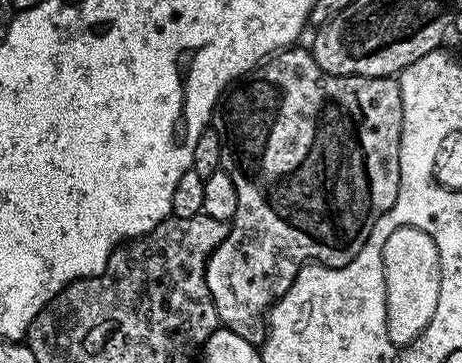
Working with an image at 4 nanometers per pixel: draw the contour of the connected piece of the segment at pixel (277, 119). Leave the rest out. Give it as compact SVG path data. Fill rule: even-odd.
M291 46L282 49L281 52L274 53L273 56L262 61L257 68L253 68L251 72L246 72L239 78L233 80L227 88L220 94L220 98L214 107L212 117L212 127L216 130L216 134L220 138L220 168L228 174L228 178L232 178L232 183L236 185L236 214L234 219L229 221L230 229L228 230L228 238L224 238L224 242L220 242L220 246L216 246L216 250L208 258L206 263L206 281L208 282L208 294L212 294L212 302L216 306L216 314L221 327L232 330L232 334L240 334L240 338L244 338L244 342L260 346L266 340L266 329L268 327L268 313L273 308L277 300L281 300L284 294L288 294L288 290L292 286L292 282L296 282L298 272L305 268L307 264L325 264L327 268L339 268L348 262L352 262L352 258L356 258L356 254L360 254L360 250L364 246L364 242L368 242L368 234L372 234L372 226L376 226L378 219L386 213L390 207L396 202L396 194L400 186L400 134L402 133L402 99L400 98L400 86L397 79L388 76L337 76L336 74L328 74L324 70L320 70L320 66L316 66L316 58L313 51L306 52L299 46Z

